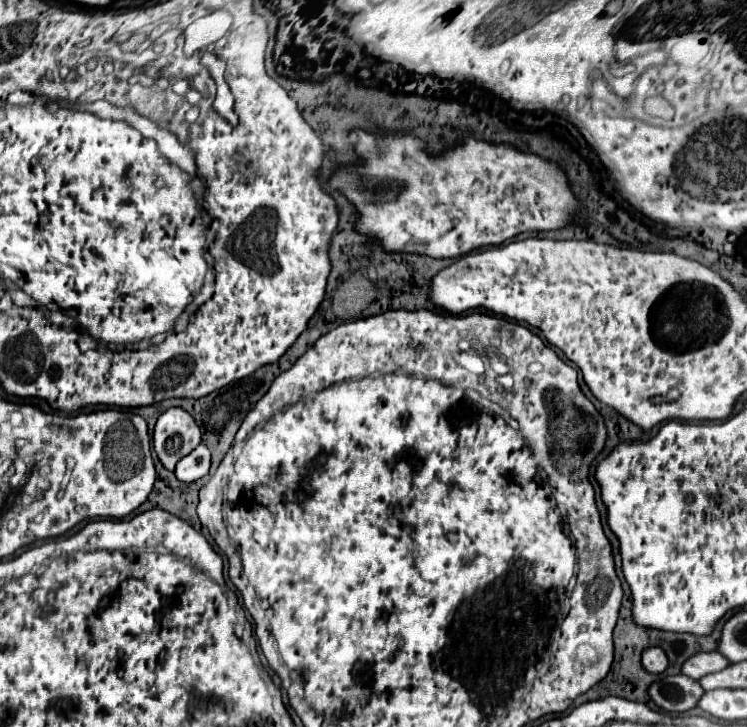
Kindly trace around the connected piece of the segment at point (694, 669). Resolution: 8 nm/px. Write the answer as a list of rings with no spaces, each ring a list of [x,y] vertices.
[[[711,651],[711,653],[695,653],[693,657],[689,657],[683,667],[681,667],[681,673],[691,677],[691,679],[701,679],[703,675],[709,675],[709,673],[715,673],[715,671],[721,671],[725,669],[729,663],[721,657],[721,653],[717,651]]]

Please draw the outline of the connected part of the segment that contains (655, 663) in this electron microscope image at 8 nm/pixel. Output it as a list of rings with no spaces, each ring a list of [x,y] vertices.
[[[647,647],[641,657],[643,657],[643,667],[649,673],[663,673],[667,669],[667,655],[661,647]]]

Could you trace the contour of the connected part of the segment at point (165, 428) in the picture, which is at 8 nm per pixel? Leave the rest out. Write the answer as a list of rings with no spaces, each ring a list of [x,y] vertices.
[[[171,407],[157,419],[153,449],[163,467],[173,471],[177,461],[201,443],[201,431],[195,419],[181,407]]]

